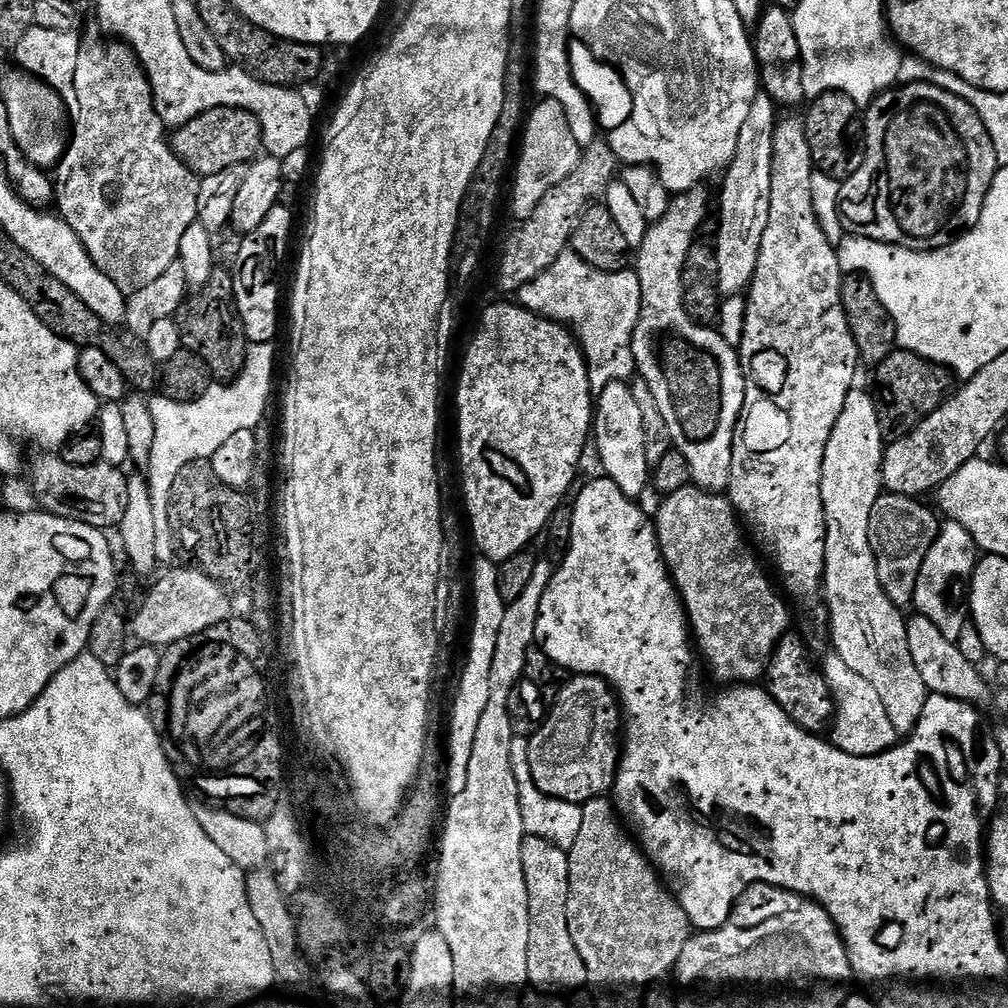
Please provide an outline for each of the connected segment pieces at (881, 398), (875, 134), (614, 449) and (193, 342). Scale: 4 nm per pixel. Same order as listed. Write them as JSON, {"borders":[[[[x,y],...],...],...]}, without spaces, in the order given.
{"borders":[[[[903,350],[889,354],[880,364],[875,365],[874,372],[876,389],[870,392],[870,396],[876,402],[880,428],[889,441],[905,436],[931,412],[938,410],[938,406],[948,399],[953,387],[953,377],[947,368]]],[[[908,82],[905,83],[903,86],[905,88],[900,88],[901,86],[896,86],[887,92],[881,92],[880,95],[877,96],[871,104],[867,105],[866,111],[863,113],[862,131],[864,133],[864,161],[862,162],[862,166],[858,166],[858,170],[852,177],[841,183],[840,218],[844,221],[845,225],[847,225],[847,227],[851,229],[853,233],[855,233],[855,235],[865,236],[866,238],[870,238],[871,240],[877,240],[878,242],[882,242],[883,244],[893,244],[894,246],[902,246],[903,248],[909,248],[910,250],[914,250],[915,252],[931,252],[937,248],[945,248],[945,246],[947,246],[947,244],[951,244],[957,236],[967,232],[968,229],[973,228],[973,226],[976,225],[976,223],[978,222],[978,218],[982,214],[982,206],[984,205],[984,199],[986,198],[986,194],[990,190],[990,186],[992,185],[992,183],[994,182],[994,178],[996,177],[996,170],[998,165],[996,163],[996,155],[994,154],[994,142],[990,142],[990,134],[986,130],[986,126],[982,122],[982,118],[962,98],[958,98],[954,94],[950,94],[946,90],[942,90],[941,88],[939,88],[938,86],[934,86],[933,84]]],[[[625,381],[610,382],[610,386],[599,389],[594,400],[594,448],[600,451],[600,460],[604,463],[603,475],[613,480],[630,498],[640,498],[650,484],[650,465],[646,458],[646,430],[642,418],[642,400],[628,389]]],[[[213,271],[212,277],[206,282],[206,286],[202,286],[195,294],[187,297],[182,309],[184,320],[179,321],[180,342],[187,351],[193,352],[195,356],[206,362],[208,371],[212,373],[213,377],[228,382],[237,377],[242,371],[244,360],[247,358],[249,342],[244,334],[240,313],[236,311],[236,289],[233,273],[231,271],[229,273],[220,271]]]]}

